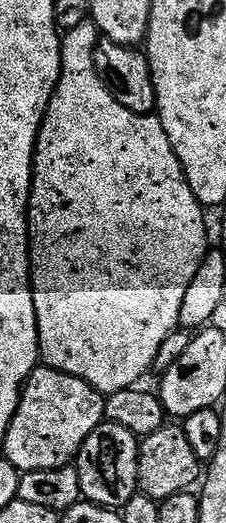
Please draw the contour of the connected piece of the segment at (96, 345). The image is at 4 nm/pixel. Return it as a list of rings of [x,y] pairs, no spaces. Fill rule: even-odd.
[[[87,18],[84,22],[80,22],[80,26],[72,26],[65,29],[62,36],[62,77],[58,80],[56,90],[50,99],[50,105],[46,111],[46,117],[42,119],[42,125],[38,131],[38,141],[34,147],[34,184],[30,188],[30,202],[33,211],[29,213],[30,218],[30,287],[34,289],[34,305],[36,306],[36,322],[38,323],[38,355],[41,363],[47,368],[55,368],[64,374],[72,374],[81,380],[87,380],[97,392],[102,393],[103,397],[116,394],[125,388],[135,387],[139,383],[138,379],[145,374],[146,371],[151,371],[156,362],[156,354],[160,354],[160,346],[164,346],[164,338],[168,338],[173,332],[179,331],[181,325],[180,312],[184,304],[184,294],[188,291],[188,286],[192,284],[196,272],[200,270],[202,260],[205,258],[208,251],[206,244],[206,216],[207,213],[202,207],[202,203],[196,198],[196,194],[192,194],[192,186],[188,186],[188,178],[184,174],[184,170],[180,166],[180,162],[176,158],[176,154],[172,150],[172,142],[168,142],[168,134],[164,134],[164,126],[157,115],[151,114],[141,116],[132,110],[128,110],[128,106],[120,106],[120,102],[110,92],[110,87],[102,81],[96,70],[96,46],[100,39],[98,27],[94,25],[93,19]]]

